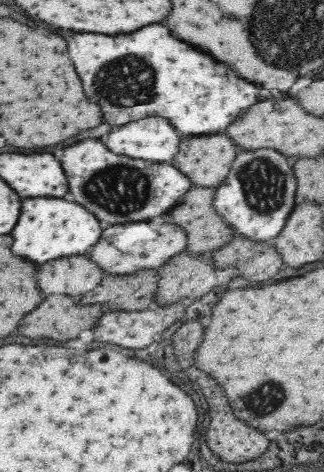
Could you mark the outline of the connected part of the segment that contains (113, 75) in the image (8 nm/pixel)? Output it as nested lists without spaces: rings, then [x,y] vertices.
[[[161,24],[145,26],[123,36],[75,34],[69,40],[69,56],[85,94],[101,106],[103,118],[111,126],[161,116],[185,136],[219,134],[247,108],[273,96],[271,90],[237,78],[225,64],[173,38],[169,28]]]

